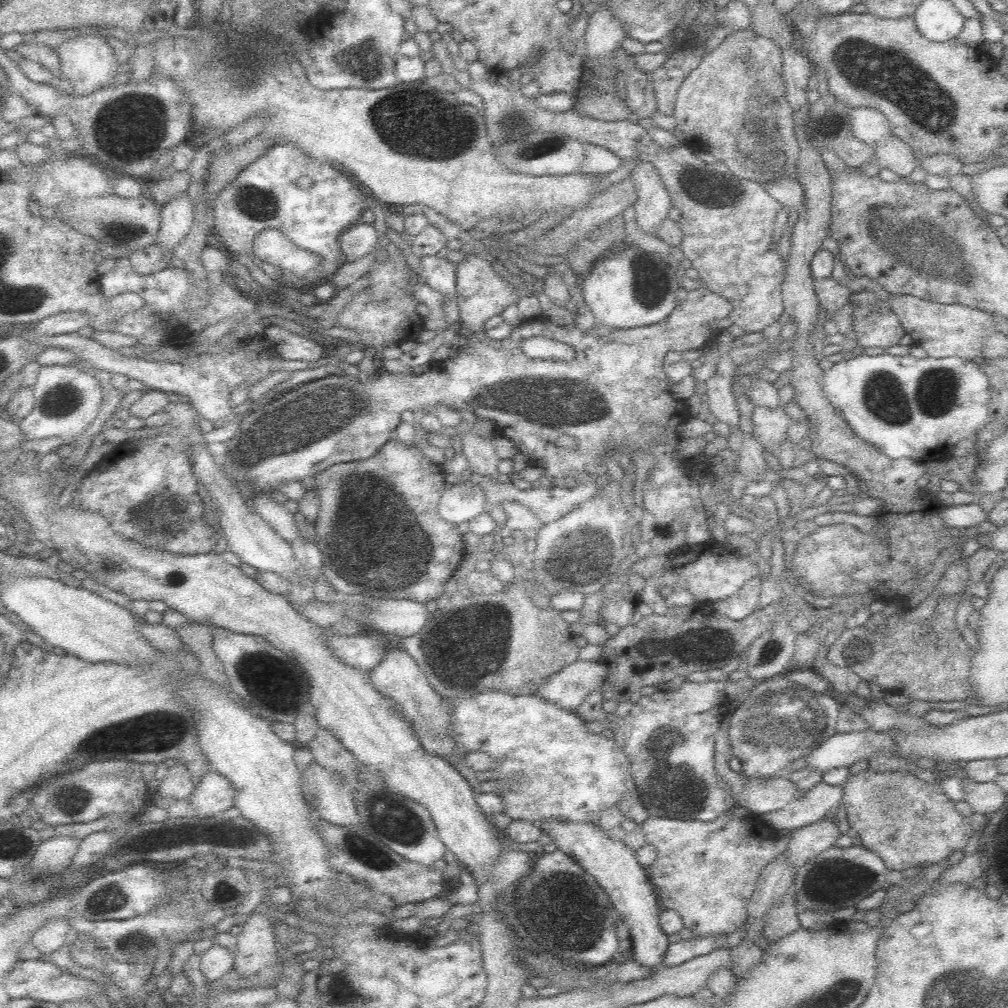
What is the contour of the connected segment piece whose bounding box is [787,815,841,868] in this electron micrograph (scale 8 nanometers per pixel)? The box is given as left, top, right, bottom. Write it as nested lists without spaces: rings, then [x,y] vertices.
[[[829,815],[827,820],[821,819],[792,832],[787,844],[787,855],[796,868],[834,845],[841,833],[840,824],[833,822],[833,819],[833,816]]]

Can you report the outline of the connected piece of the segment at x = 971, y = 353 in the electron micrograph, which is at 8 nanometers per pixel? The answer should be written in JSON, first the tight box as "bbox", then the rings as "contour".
{"bbox":[886,295,996,360],"contour":[[[892,295],[886,302],[896,313],[906,335],[912,337],[913,345],[924,349],[931,358],[956,356],[962,360],[974,360],[982,356],[983,345],[996,324],[989,312],[970,308],[962,304],[940,304],[912,295]]]}

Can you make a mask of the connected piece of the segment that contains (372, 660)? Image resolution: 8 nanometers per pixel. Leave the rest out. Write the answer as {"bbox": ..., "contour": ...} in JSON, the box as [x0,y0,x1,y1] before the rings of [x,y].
{"bbox":[323,628,388,671],"contour":[[[323,628],[328,644],[344,664],[361,668],[364,671],[372,669],[383,659],[388,650],[382,634],[350,634],[350,632],[336,632]]]}

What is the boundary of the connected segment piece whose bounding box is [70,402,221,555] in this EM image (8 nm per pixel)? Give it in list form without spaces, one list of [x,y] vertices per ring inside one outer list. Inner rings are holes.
[[[168,403],[165,411],[169,414],[171,429],[165,433],[146,437],[143,434],[124,441],[104,454],[103,459],[92,467],[82,478],[73,492],[70,505],[77,510],[100,513],[114,531],[126,539],[140,543],[143,547],[166,551],[175,555],[197,555],[215,551],[218,527],[210,526],[204,516],[204,503],[198,495],[198,479],[190,463],[190,450],[194,444],[203,442],[194,408],[184,403]]]

